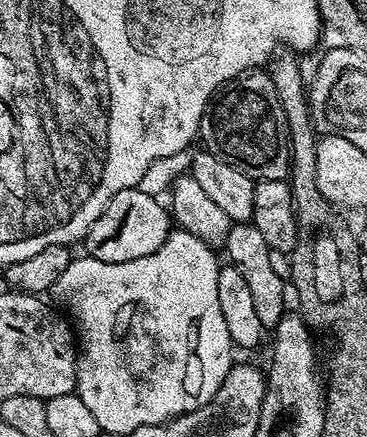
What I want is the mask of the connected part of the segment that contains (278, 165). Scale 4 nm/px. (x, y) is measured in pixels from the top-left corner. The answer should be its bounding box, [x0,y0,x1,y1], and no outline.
[198,69,289,180]

